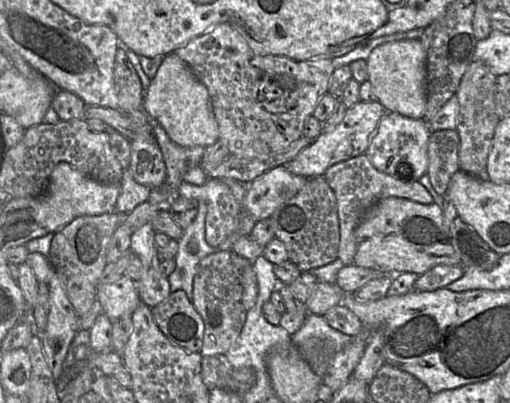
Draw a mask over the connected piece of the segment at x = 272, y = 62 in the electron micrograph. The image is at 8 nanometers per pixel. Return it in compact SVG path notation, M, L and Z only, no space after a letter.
M220 23L177 48L176 53L187 63L207 88L219 128L219 138L231 155L257 158L281 152L303 134L306 120L313 115L321 97L328 92L335 70L332 59L317 58L295 61L285 56L258 55L243 36L227 23Z

